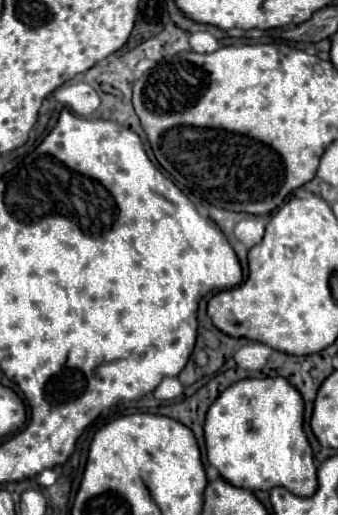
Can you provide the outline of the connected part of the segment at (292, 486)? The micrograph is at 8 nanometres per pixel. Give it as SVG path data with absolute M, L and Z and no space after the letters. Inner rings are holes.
M286 378L240 380L228 386L206 414L204 438L208 460L232 486L246 490L284 486L296 496L312 496L318 478L302 422L304 400Z

